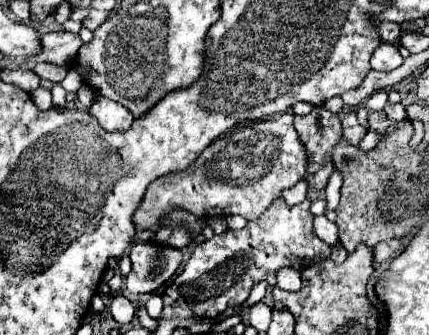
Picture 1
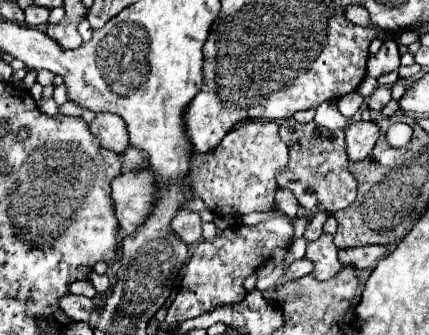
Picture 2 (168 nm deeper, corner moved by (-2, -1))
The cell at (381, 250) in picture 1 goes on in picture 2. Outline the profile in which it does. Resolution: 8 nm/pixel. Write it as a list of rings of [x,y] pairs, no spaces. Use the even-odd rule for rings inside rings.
[[[360,246],[360,248],[346,248],[340,250],[338,260],[342,266],[352,268],[374,268],[376,262],[386,254],[384,246]]]

